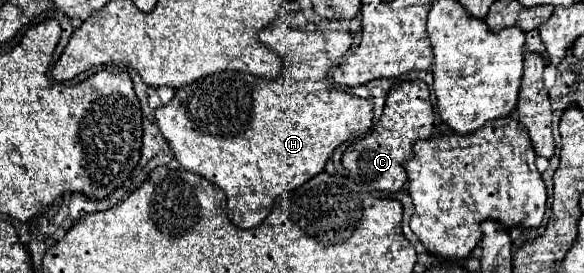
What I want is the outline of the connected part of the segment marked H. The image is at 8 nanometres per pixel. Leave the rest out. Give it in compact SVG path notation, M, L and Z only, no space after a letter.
M285 23L269 25L259 31L259 41L273 49L283 61L283 75L277 81L261 79L251 73L223 71L207 75L195 83L189 83L175 91L175 97L155 109L157 125L163 137L171 143L175 159L197 175L207 177L221 187L227 195L229 219L237 227L255 227L271 211L275 197L283 193L283 187L299 187L317 175L331 153L345 141L363 137L373 121L373 103L355 95L349 95L337 87L329 87L329 69L345 55L353 43L349 31L301 31L291 29Z

